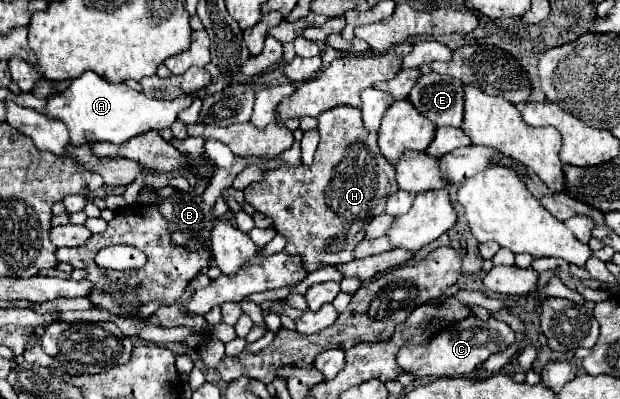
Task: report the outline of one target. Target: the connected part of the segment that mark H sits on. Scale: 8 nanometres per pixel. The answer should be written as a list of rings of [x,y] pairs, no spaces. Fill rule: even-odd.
[[[341,105],[321,113],[319,131],[321,131],[321,141],[311,165],[265,171],[265,175],[259,181],[251,183],[243,191],[247,203],[251,203],[259,213],[269,215],[273,219],[275,231],[287,237],[285,253],[301,255],[307,271],[315,271],[325,265],[339,265],[353,261],[355,259],[353,251],[357,243],[365,239],[365,231],[373,215],[381,215],[385,211],[387,197],[399,189],[395,181],[395,167],[381,155],[377,145],[377,133],[365,129],[359,109]]]

